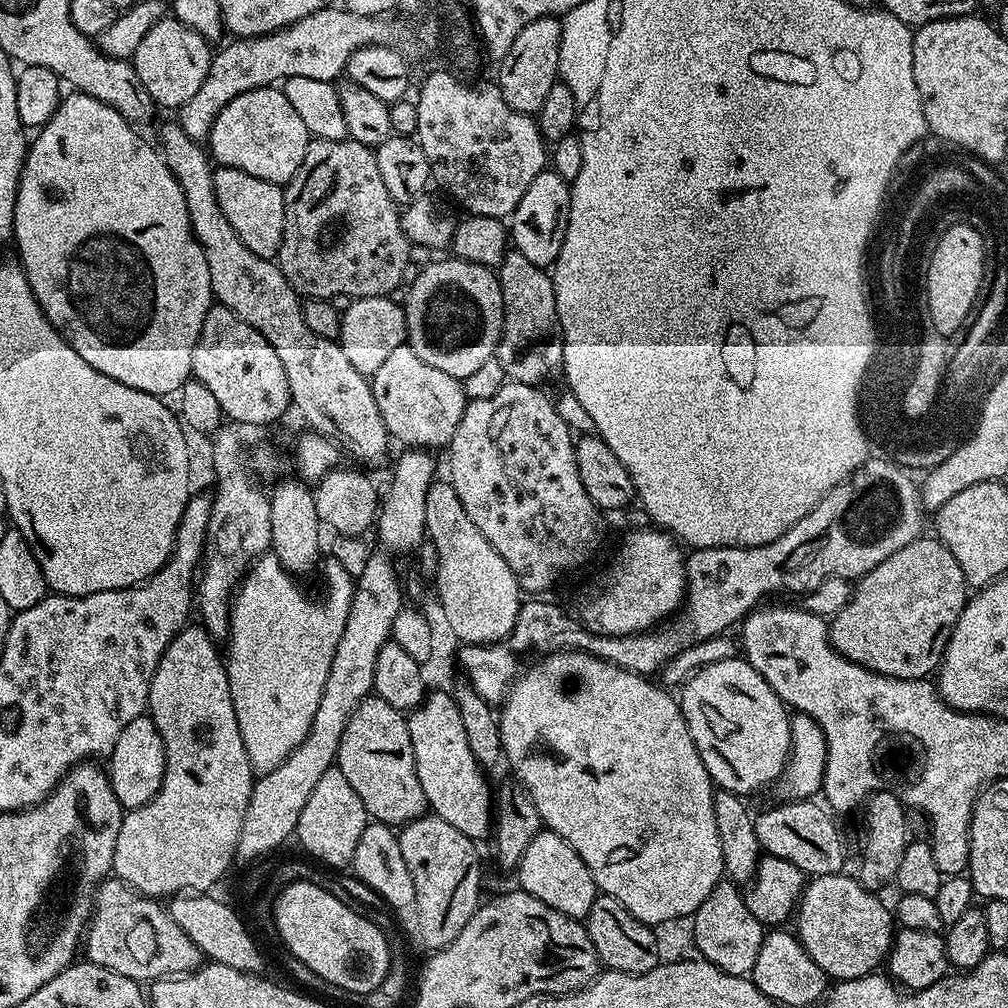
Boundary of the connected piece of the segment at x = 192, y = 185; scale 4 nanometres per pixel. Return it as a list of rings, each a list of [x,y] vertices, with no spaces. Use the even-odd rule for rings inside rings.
[[[179,122],[161,126],[158,148],[163,155],[166,166],[174,174],[174,178],[186,198],[186,210],[190,218],[192,233],[202,246],[202,250],[206,254],[206,262],[210,266],[210,286],[213,297],[225,308],[238,314],[238,318],[242,318],[242,322],[254,326],[254,330],[258,330],[258,334],[262,334],[262,338],[266,338],[266,342],[270,342],[270,346],[274,346],[283,368],[286,369],[286,382],[290,382],[292,404],[300,411],[301,418],[308,423],[305,425],[311,431],[327,436],[330,440],[335,440],[337,445],[347,455],[349,452],[354,459],[361,460],[364,464],[378,463],[388,452],[390,437],[382,422],[378,402],[374,402],[369,377],[363,376],[358,370],[354,370],[354,366],[350,366],[350,358],[346,358],[346,354],[337,341],[318,338],[318,334],[314,334],[314,330],[310,330],[310,326],[306,326],[301,297],[293,290],[288,279],[282,274],[279,263],[275,259],[254,254],[254,250],[250,250],[246,246],[246,242],[242,242],[242,238],[238,238],[234,226],[230,226],[230,222],[226,222],[226,214],[222,214],[222,206],[218,206],[218,198],[214,194],[214,178],[212,177],[214,164],[209,153],[197,141],[192,140],[190,134],[186,134],[186,130],[182,130]]]

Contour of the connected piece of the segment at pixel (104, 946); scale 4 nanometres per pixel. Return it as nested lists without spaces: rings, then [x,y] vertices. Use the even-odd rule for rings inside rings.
[[[106,878],[96,889],[96,899],[92,906],[92,919],[88,921],[86,935],[82,940],[82,952],[87,963],[97,964],[106,970],[114,970],[114,974],[122,974],[126,978],[137,982],[155,982],[170,976],[182,976],[195,972],[202,964],[202,953],[170,918],[167,907],[159,899],[151,896],[141,896],[139,892],[132,891],[122,880]]]

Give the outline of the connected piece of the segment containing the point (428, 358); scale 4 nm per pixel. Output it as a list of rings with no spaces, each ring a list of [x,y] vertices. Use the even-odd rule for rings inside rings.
[[[447,258],[448,260],[436,260],[433,264],[428,264],[416,277],[412,280],[412,285],[408,288],[408,297],[402,300],[404,309],[404,317],[406,318],[406,330],[408,331],[406,343],[414,350],[414,354],[418,354],[418,358],[422,358],[422,362],[426,362],[429,366],[434,366],[444,373],[450,374],[455,380],[464,381],[470,374],[474,374],[474,370],[478,370],[487,360],[493,359],[496,355],[496,348],[500,344],[500,331],[504,325],[504,307],[502,306],[502,290],[500,289],[500,277],[495,271],[481,264],[474,262],[466,262],[465,260],[457,260],[455,258]]]

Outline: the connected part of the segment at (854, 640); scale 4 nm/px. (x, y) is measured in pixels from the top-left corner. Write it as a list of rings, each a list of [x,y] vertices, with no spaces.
[[[928,534],[921,535],[920,539],[902,546],[902,550],[890,554],[890,558],[886,558],[886,562],[874,566],[874,570],[870,570],[866,575],[859,577],[855,581],[856,589],[853,590],[852,597],[841,606],[840,613],[836,617],[831,617],[828,636],[831,638],[833,646],[850,662],[854,662],[871,672],[877,672],[883,676],[898,678],[899,680],[923,680],[931,677],[939,669],[940,661],[944,659],[944,651],[948,645],[950,634],[954,630],[962,610],[968,605],[970,589],[966,578],[962,574],[962,566],[958,566],[958,561],[954,558],[954,554],[950,554],[950,550],[940,539],[929,536]]]

